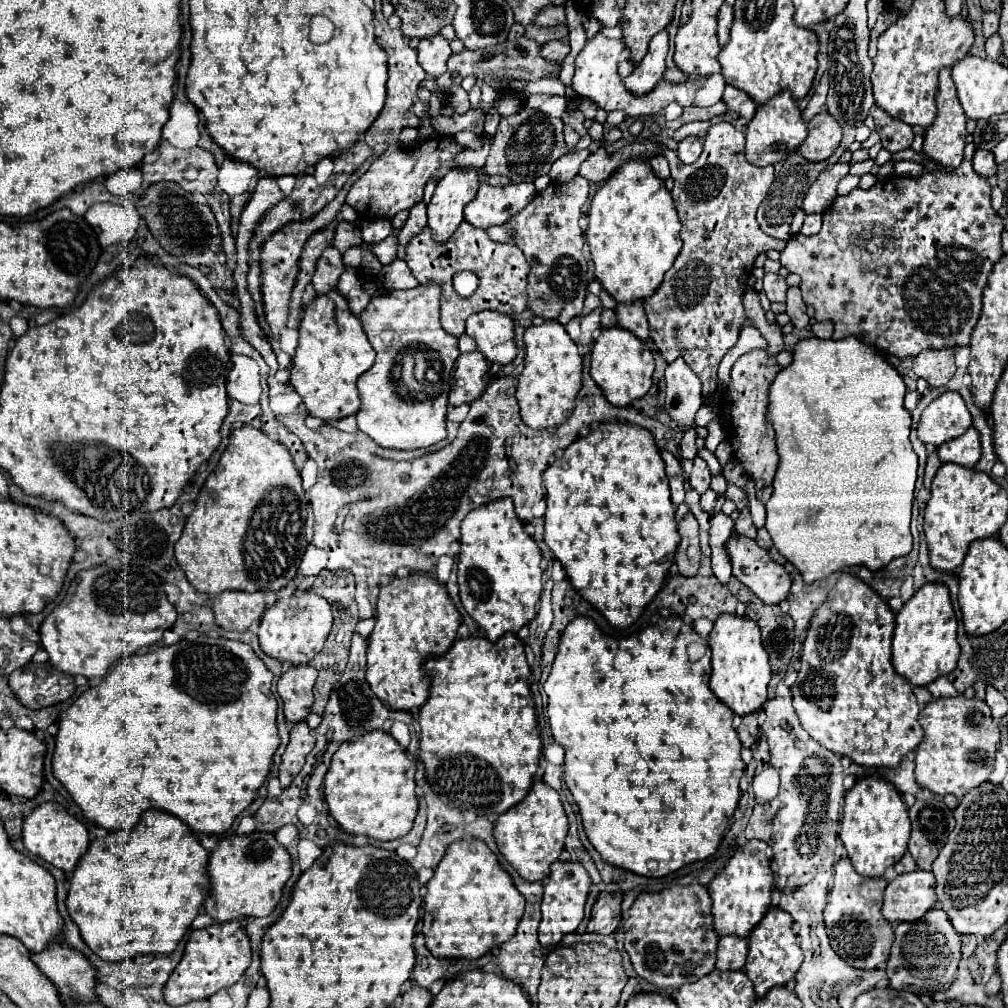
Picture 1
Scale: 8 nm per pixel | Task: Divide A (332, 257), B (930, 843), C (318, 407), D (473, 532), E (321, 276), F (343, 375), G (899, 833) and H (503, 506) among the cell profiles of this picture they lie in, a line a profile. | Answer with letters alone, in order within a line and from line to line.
A E
B
C F
D H
G

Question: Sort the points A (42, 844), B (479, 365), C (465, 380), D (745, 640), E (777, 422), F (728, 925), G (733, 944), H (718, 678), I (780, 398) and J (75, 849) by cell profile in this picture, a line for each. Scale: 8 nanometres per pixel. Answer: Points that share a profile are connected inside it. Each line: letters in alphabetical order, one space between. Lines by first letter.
A J
B C
D H
E I
F
G

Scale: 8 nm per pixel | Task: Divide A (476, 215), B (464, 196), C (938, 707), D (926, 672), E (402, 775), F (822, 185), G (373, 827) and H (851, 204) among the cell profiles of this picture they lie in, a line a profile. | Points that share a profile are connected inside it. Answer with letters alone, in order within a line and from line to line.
A
B
C
D
E G
F
H

